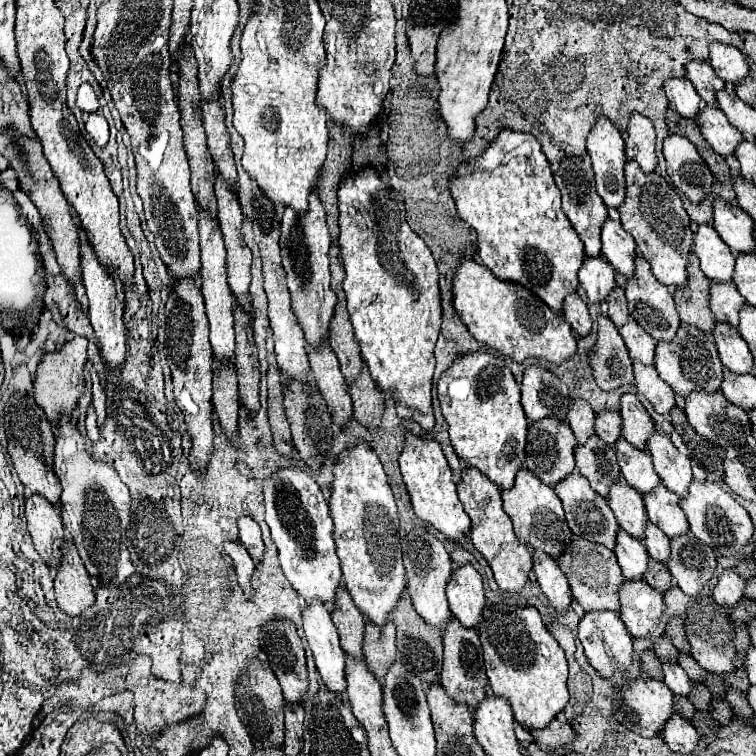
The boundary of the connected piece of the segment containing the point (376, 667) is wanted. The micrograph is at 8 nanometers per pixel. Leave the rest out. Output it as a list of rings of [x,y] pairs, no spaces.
[[[366,623],[364,631],[364,659],[368,669],[376,675],[378,683],[384,683],[384,675],[388,673],[388,665],[396,661],[396,645],[394,645],[394,623],[386,623],[384,627],[376,627],[374,623]]]

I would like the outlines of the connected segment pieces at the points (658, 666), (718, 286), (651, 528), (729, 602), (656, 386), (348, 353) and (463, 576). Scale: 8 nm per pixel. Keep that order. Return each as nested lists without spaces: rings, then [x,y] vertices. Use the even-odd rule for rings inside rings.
[[[644,651],[644,653],[642,653],[642,671],[648,673],[652,679],[664,681],[662,663],[660,663],[660,659],[654,655],[654,651]]]
[[[712,283],[710,285],[710,303],[716,321],[738,327],[740,309],[746,305],[744,297],[738,293],[734,283]]]
[[[648,523],[644,533],[644,545],[648,549],[648,555],[658,563],[668,563],[670,559],[670,539],[652,523]]]
[[[726,569],[714,587],[714,599],[722,607],[734,607],[744,599],[744,587],[746,581],[734,569]]]
[[[634,363],[634,377],[638,391],[644,393],[644,397],[652,403],[656,413],[666,415],[674,407],[674,391],[668,383],[660,379],[658,371],[652,365]]]
[[[332,289],[332,291],[338,295],[338,305],[336,305],[334,319],[330,323],[328,345],[336,353],[336,357],[340,361],[340,371],[342,371],[346,383],[350,385],[360,375],[364,363],[362,363],[362,357],[360,357],[360,349],[354,341],[352,323],[350,323],[348,311],[346,311],[346,295],[344,295],[342,289]]]
[[[464,565],[454,569],[452,579],[446,587],[446,597],[450,603],[452,615],[468,629],[476,629],[484,611],[484,589],[482,577],[472,565]]]

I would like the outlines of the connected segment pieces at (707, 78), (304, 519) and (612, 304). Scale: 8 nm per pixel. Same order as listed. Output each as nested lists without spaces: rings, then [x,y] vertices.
[[[690,61],[686,77],[692,81],[698,95],[706,101],[706,105],[714,107],[716,105],[716,93],[724,89],[724,81],[720,81],[716,77],[712,67],[708,63],[702,63],[702,61]]]
[[[280,469],[264,481],[264,503],[266,523],[280,553],[282,571],[292,589],[296,589],[306,605],[312,601],[332,605],[342,583],[342,571],[336,555],[336,543],[332,539],[334,523],[322,489],[304,471]]]
[[[616,287],[608,297],[608,315],[610,315],[612,323],[616,323],[616,327],[630,321],[630,311],[626,307],[626,297],[624,297],[624,291],[620,287]]]

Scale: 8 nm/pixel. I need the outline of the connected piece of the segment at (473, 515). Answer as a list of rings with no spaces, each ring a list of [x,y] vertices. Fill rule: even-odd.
[[[466,469],[462,473],[462,483],[458,485],[458,497],[472,521],[470,539],[474,547],[482,553],[482,557],[488,561],[488,565],[492,567],[498,587],[506,593],[520,593],[524,585],[530,581],[532,553],[528,551],[528,547],[518,543],[512,529],[512,521],[502,509],[500,489],[492,485],[490,479],[486,479],[486,475],[482,475],[478,469]]]

